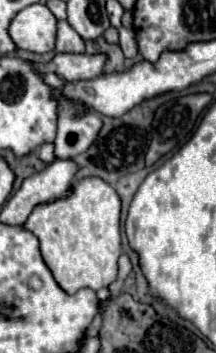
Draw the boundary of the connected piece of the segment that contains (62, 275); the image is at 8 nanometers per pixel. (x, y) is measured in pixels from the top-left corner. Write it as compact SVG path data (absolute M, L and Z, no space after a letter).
M86 176L82 180L74 180L66 198L38 204L22 228L40 240L42 258L66 294L76 294L82 288L100 290L116 280L118 256L122 252L120 198L102 178Z

